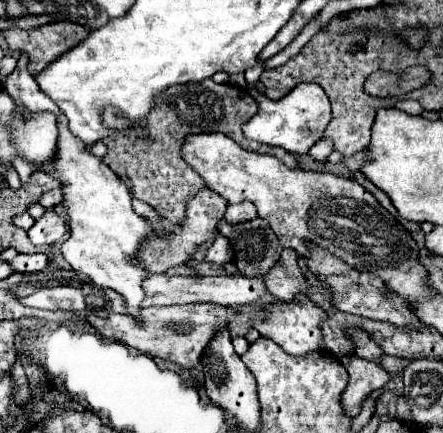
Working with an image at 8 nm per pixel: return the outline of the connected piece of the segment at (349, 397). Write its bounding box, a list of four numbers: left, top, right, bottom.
[340,355,392,417]

